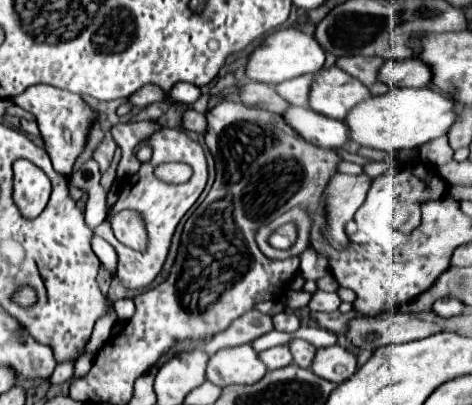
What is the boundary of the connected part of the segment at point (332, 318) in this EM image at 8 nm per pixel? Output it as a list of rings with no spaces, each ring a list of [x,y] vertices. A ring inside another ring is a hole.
[[[310,311],[310,317],[312,319],[316,319],[316,323],[320,325],[320,327],[324,327],[324,329],[328,329],[328,331],[332,331],[332,333],[342,333],[344,329],[346,329],[346,323],[348,323],[348,319],[352,319],[352,317],[356,317],[358,313],[356,311],[350,311],[350,313],[340,313],[340,311],[332,311],[332,313],[314,313],[314,311]]]

